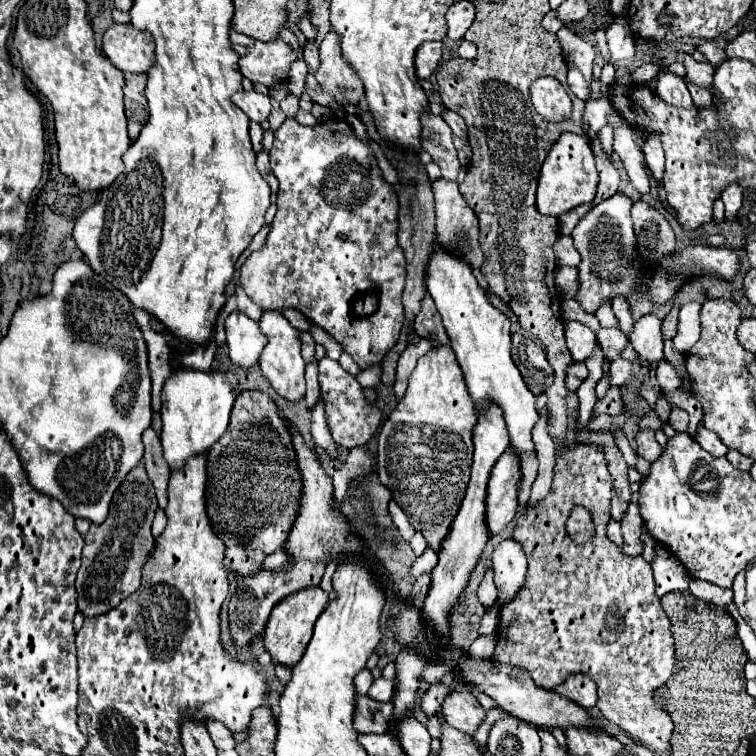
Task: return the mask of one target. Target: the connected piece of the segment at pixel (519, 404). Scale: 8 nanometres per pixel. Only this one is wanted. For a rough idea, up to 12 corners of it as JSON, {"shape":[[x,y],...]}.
{"shape":[[434,250],[426,288],[474,408],[496,404],[508,450],[536,452],[536,396],[508,316],[466,262]]}

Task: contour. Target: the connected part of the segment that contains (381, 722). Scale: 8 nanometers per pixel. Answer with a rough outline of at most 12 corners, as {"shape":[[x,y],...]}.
{"shape":[[356,698],[360,734],[388,732],[392,704]]}

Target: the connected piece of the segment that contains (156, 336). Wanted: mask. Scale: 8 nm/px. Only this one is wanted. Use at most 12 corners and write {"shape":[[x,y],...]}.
{"shape":[[129,301],[148,350],[152,409],[171,375],[168,336],[155,332],[149,314]]}

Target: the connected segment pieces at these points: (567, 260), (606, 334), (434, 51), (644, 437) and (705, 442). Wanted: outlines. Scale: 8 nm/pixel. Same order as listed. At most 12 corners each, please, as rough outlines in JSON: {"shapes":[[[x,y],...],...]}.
{"shapes":[[[570,236],[554,244],[558,264],[578,266],[580,252]],[[600,328],[598,340],[608,360],[622,356],[628,336],[620,328]],[[442,42],[416,52],[418,78],[430,78],[442,60]],[[638,430],[638,454],[648,462],[660,456],[662,446],[654,430]],[[700,428],[696,442],[710,454],[722,456],[726,444],[708,428]]]}

